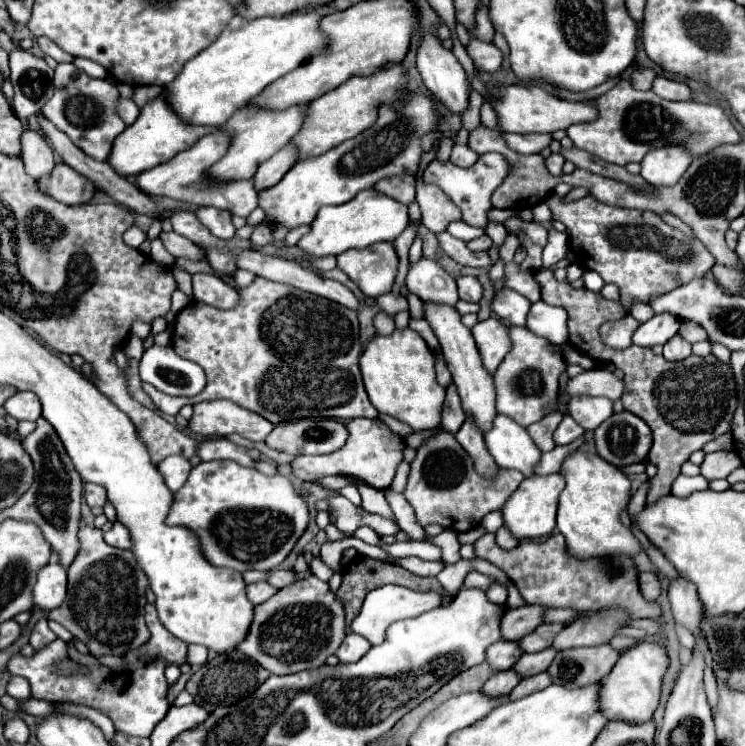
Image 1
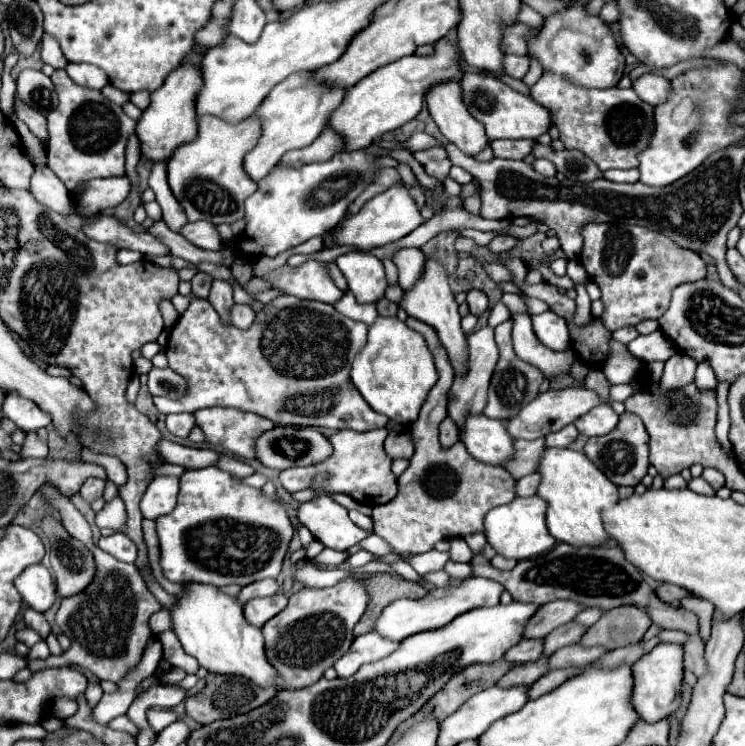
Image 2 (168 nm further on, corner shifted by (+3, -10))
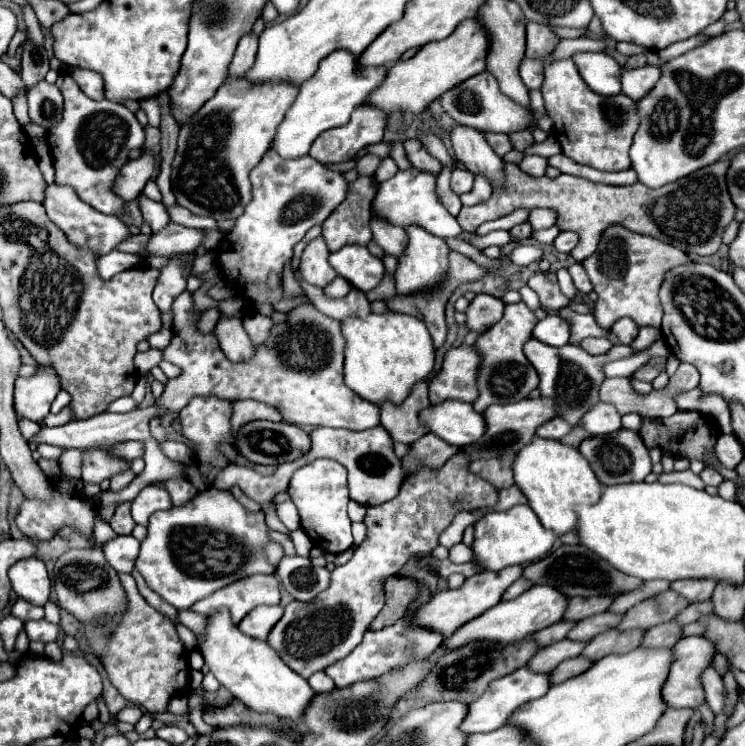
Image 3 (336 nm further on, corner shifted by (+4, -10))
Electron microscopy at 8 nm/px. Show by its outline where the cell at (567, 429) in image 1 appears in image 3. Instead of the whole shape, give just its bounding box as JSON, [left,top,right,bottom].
[538,416,572,440]

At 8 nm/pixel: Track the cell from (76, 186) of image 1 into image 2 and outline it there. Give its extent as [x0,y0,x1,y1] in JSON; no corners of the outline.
[75,176,131,216]

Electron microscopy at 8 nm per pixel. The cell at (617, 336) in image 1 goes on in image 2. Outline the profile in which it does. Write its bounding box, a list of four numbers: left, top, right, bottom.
[613,326,639,344]

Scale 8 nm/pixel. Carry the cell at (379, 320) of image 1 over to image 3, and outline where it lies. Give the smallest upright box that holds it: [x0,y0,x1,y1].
[366,276,396,302]

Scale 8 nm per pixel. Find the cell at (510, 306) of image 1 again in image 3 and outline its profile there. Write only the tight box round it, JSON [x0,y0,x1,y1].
[524,338,636,426]

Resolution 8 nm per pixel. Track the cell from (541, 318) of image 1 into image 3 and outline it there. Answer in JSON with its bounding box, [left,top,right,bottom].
[532,314,570,346]

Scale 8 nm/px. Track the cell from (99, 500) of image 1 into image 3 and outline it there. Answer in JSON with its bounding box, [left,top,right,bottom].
[82,452,124,484]

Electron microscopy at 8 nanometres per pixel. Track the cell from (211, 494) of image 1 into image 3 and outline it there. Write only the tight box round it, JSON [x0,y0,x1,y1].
[136,488,274,608]

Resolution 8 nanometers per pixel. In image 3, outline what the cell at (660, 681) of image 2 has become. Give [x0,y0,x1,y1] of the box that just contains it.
[662,636,714,708]

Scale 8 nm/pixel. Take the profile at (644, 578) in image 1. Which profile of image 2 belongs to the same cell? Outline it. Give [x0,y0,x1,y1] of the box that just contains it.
[657,584,693,604]

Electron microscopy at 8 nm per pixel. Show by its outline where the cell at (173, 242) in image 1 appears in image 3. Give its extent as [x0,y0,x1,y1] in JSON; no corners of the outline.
[44,184,130,254]

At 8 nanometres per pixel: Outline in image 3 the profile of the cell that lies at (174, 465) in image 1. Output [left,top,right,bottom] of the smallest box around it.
[132,486,172,526]

